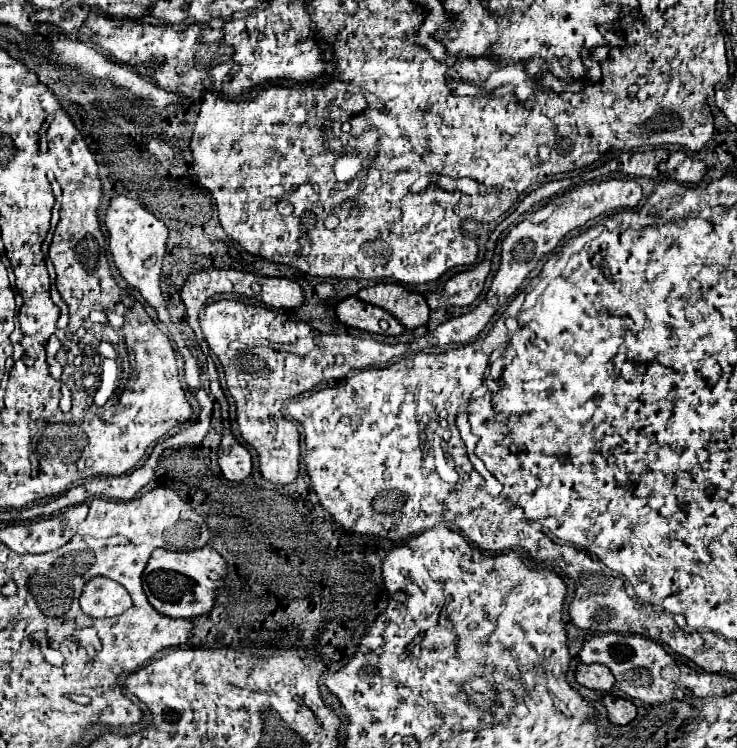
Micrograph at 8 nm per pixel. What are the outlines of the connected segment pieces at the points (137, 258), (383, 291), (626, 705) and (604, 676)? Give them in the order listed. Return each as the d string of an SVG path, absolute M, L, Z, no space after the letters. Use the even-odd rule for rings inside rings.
M115 194L109 200L105 210L105 226L109 230L109 250L115 260L117 270L121 276L141 292L141 296L157 310L159 320L169 320L165 300L161 296L159 278L161 278L161 262L165 256L165 242L167 242L167 226L155 218L149 210L139 206L135 200L125 198L123 194Z
M377 282L373 286L361 288L357 298L391 312L405 328L417 328L429 320L429 306L425 298L397 282Z
M607 694L603 698L603 704L607 708L607 718L613 724L629 724L637 714L635 706L629 700L625 700L621 696L615 696L615 694Z
M579 664L575 670L575 680L577 684L587 686L591 690L599 690L599 692L609 692L615 684L613 674L603 664L591 664L591 666Z

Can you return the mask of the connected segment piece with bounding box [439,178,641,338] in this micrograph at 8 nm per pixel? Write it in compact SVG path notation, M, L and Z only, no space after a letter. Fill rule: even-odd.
M611 178L611 180L605 180L605 182L577 186L569 192L565 192L563 196L557 196L557 198L549 200L547 206L529 212L503 238L501 264L499 264L497 274L491 280L491 286L489 286L489 292L485 294L485 298L471 312L463 314L463 316L457 316L457 318L449 318L447 322L443 322L439 326L461 326L463 330L471 332L469 338L475 338L479 334L477 330L483 330L487 326L491 316L501 306L507 304L507 300L519 290L519 286L529 276L529 272L537 266L537 262L541 262L545 258L545 254L551 254L557 248L557 244L563 240L563 236L567 236L571 230L583 226L585 222L597 218L599 214L619 210L619 208L635 208L639 204L639 200L641 200L641 184L637 180Z

